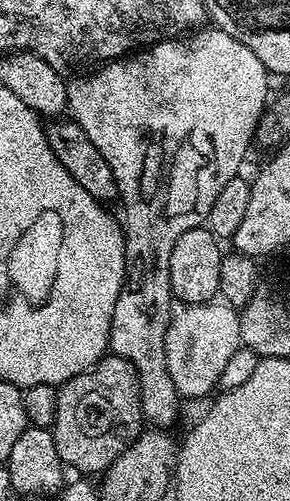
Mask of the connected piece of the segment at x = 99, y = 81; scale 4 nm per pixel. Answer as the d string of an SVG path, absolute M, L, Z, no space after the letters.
M199 29L194 33L187 33L174 39L164 39L162 43L154 43L152 47L140 49L114 61L108 61L98 69L92 70L90 72L92 75L88 79L81 80L79 84L75 84L74 81L67 84L67 111L70 118L79 123L81 129L85 129L89 141L93 141L93 145L97 145L101 157L105 157L105 161L109 161L109 169L113 169L113 177L119 190L118 198L123 199L121 223L124 233L123 240L125 241L125 277L123 278L123 288L117 297L117 305L113 309L109 347L114 354L125 357L134 365L135 372L139 374L143 417L155 429L174 428L174 423L179 419L179 403L181 404L181 396L173 385L173 377L169 377L169 365L165 357L165 337L173 314L173 306L171 307L173 296L169 285L169 257L173 253L173 245L177 245L177 237L181 237L181 233L194 227L202 227L208 222L208 215L213 203L217 200L218 193L231 178L240 174L239 166L242 165L243 158L246 157L247 150L251 147L251 139L253 143L256 138L259 120L263 118L265 108L268 106L267 79L269 80L269 73L265 69L265 65L261 65L261 61L257 61L257 53L253 53L248 47L241 45L241 41L229 37L229 33L218 29L203 30Z

